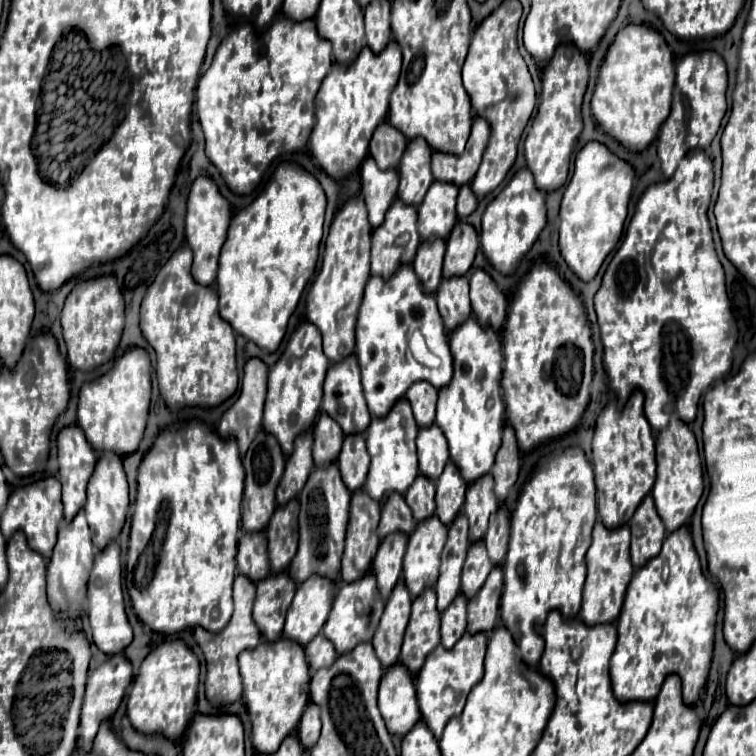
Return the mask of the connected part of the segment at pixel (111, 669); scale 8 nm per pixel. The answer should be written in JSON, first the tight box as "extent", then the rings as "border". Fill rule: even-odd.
{"extent":[79,656,133,752],"border":[[[111,656],[99,668],[89,672],[87,692],[85,692],[83,710],[81,710],[81,724],[79,724],[79,748],[83,752],[91,750],[93,738],[97,736],[99,726],[117,712],[117,708],[119,708],[119,704],[121,704],[121,700],[125,696],[125,690],[131,684],[131,676],[133,676],[131,662],[125,656]]]}

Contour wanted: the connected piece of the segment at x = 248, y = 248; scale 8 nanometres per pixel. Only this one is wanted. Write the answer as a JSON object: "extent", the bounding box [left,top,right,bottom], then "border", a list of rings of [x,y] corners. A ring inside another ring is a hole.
{"extent":[219,162,327,352],"border":[[[283,162],[257,200],[231,220],[219,258],[219,312],[237,334],[267,352],[279,348],[289,316],[315,272],[325,204],[327,198],[321,184],[297,164]]]}

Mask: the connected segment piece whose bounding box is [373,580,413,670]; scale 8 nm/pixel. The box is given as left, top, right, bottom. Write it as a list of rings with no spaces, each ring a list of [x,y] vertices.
[[[399,580],[389,602],[385,604],[385,612],[381,616],[377,632],[373,636],[373,648],[385,670],[399,662],[403,634],[405,634],[409,614],[411,614],[411,602],[413,600],[411,600],[405,584]]]

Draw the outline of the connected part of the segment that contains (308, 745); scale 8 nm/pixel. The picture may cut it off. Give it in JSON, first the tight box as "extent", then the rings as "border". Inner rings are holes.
{"extent":[297,704,321,750],"border":[[[309,704],[305,708],[305,714],[303,714],[301,722],[299,722],[297,738],[299,738],[299,742],[301,742],[301,746],[305,750],[311,750],[317,744],[319,734],[321,734],[321,718],[319,718],[317,706],[315,704]]]}

